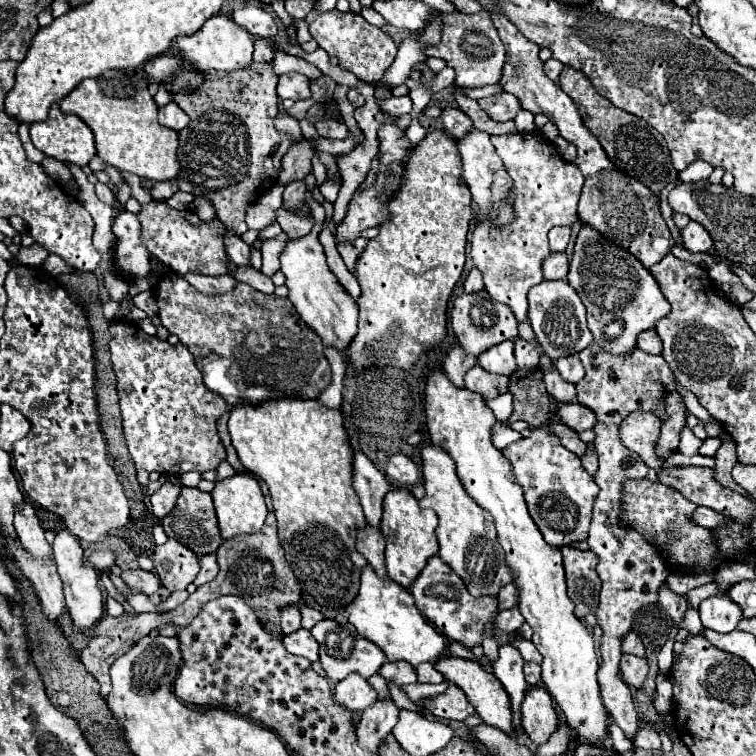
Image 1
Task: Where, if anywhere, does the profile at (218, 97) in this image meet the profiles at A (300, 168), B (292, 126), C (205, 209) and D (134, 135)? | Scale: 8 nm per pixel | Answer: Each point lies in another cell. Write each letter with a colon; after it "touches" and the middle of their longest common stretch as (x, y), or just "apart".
A: touches (280, 163)
B: touches (280, 131)
C: touches (211, 203)
D: touches (177, 158)

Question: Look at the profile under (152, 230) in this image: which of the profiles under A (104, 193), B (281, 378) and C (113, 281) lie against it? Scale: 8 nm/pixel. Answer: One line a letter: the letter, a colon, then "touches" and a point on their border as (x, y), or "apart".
A: apart
B: touches (177, 273)
C: apart

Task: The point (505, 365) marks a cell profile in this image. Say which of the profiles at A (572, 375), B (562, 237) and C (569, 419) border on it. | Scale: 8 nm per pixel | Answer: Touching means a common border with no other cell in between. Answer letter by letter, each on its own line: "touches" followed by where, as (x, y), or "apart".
A: apart
B: apart
C: apart

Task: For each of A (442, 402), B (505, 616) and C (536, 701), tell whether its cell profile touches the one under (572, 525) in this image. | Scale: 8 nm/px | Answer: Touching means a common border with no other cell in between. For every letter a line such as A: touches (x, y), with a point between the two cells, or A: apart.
A: touches (525, 502)
B: apart
C: apart

